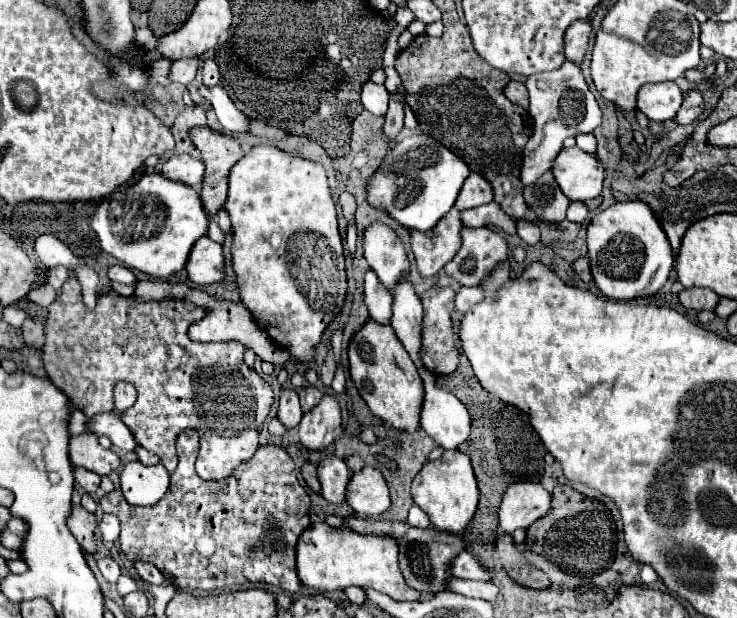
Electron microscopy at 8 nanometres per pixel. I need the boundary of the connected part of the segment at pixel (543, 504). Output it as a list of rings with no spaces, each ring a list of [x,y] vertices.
[[[514,483],[504,491],[500,503],[500,527],[506,533],[514,533],[516,529],[528,529],[534,521],[544,517],[550,509],[550,493],[540,483]]]

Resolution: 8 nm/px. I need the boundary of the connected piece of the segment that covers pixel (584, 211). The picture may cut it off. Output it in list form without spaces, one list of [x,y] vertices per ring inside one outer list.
[[[574,201],[574,203],[570,203],[570,207],[568,207],[566,219],[568,219],[568,221],[574,221],[574,223],[582,223],[582,221],[586,219],[586,215],[588,215],[588,207],[586,207],[582,201]]]

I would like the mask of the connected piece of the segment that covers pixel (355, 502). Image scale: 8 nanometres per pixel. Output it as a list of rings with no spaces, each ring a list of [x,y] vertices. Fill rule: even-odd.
[[[364,467],[362,471],[354,473],[348,483],[348,505],[360,515],[380,515],[390,509],[390,495],[388,485],[380,469]]]

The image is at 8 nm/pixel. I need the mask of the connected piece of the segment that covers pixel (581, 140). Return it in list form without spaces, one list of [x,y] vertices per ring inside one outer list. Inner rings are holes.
[[[578,135],[576,137],[576,145],[582,149],[582,151],[588,151],[588,153],[596,153],[596,139],[594,135]]]

